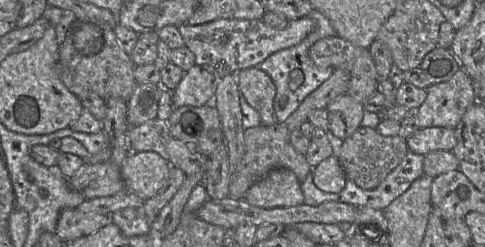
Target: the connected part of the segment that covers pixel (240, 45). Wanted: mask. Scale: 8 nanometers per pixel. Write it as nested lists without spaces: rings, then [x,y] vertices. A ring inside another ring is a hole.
[[[309,16],[288,21],[282,29],[273,28],[262,19],[218,19],[202,25],[192,26],[185,23],[178,26],[185,46],[195,56],[196,64],[215,72],[219,78],[257,67],[272,54],[299,44],[314,28],[315,22]]]

